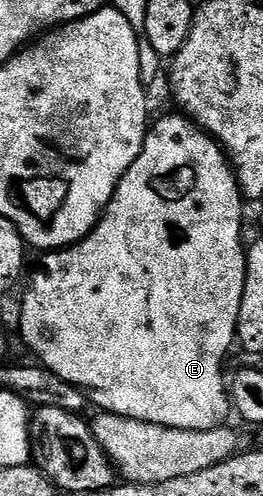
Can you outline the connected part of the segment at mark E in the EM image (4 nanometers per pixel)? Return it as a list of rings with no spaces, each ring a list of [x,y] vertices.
[[[174,114],[175,116],[163,116],[159,121],[150,125],[147,137],[143,143],[143,149],[138,158],[133,162],[133,166],[129,166],[129,170],[121,178],[121,182],[117,186],[117,190],[113,194],[113,198],[108,202],[106,208],[103,209],[102,216],[99,217],[98,224],[91,229],[90,234],[79,243],[71,245],[70,248],[60,248],[51,250],[46,253],[47,256],[43,260],[43,265],[35,272],[35,277],[31,280],[31,285],[27,288],[27,293],[23,296],[23,313],[19,316],[19,328],[23,331],[23,340],[39,355],[38,363],[49,371],[55,372],[65,382],[69,382],[75,388],[82,388],[87,393],[90,403],[96,404],[96,409],[104,412],[112,412],[118,416],[125,418],[133,418],[141,422],[153,422],[157,426],[165,426],[166,428],[176,428],[177,430],[213,430],[214,428],[224,427],[228,423],[227,415],[232,415],[233,405],[229,399],[229,384],[223,380],[223,359],[227,356],[227,351],[236,343],[236,332],[238,330],[238,314],[241,313],[242,295],[245,294],[245,282],[247,281],[247,248],[243,244],[243,204],[245,205],[245,197],[239,191],[239,182],[235,179],[235,170],[231,166],[230,160],[227,159],[227,153],[224,152],[222,146],[215,141],[211,135],[198,124],[187,119],[182,114]]]

